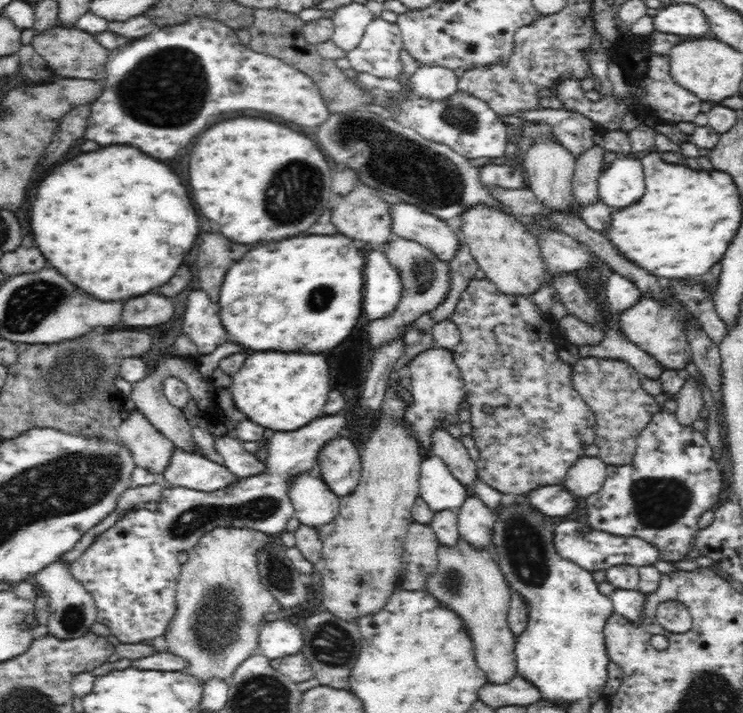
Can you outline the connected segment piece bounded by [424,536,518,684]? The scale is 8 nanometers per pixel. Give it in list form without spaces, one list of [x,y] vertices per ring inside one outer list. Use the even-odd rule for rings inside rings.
[[[459,536],[458,542],[454,546],[439,545],[437,557],[438,566],[436,566],[433,574],[427,579],[425,592],[437,602],[442,602],[448,608],[452,608],[456,614],[460,612],[458,616],[462,618],[462,624],[466,624],[471,642],[476,646],[474,652],[476,652],[478,668],[486,672],[485,676],[488,676],[488,683],[502,684],[510,682],[511,677],[518,675],[515,657],[517,638],[511,632],[507,622],[509,603],[512,600],[512,589],[507,584],[506,578],[503,576],[501,568],[492,553],[492,549],[482,548],[482,550],[478,550]]]

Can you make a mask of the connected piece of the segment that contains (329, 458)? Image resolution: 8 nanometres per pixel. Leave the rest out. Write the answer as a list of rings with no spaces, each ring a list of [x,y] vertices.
[[[340,435],[325,442],[317,454],[315,471],[336,496],[353,492],[359,485],[362,469],[356,446]]]

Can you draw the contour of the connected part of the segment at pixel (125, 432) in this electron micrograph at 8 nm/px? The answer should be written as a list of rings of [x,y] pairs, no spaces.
[[[138,408],[131,410],[128,418],[117,426],[117,433],[119,441],[130,449],[136,466],[164,474],[173,456],[174,443],[160,433]]]

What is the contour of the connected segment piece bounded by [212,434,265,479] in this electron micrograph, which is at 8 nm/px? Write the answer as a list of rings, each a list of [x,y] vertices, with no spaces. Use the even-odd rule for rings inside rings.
[[[214,435],[214,448],[224,459],[224,465],[237,478],[245,479],[265,471],[262,463],[254,453],[246,451],[238,439],[226,435]]]

